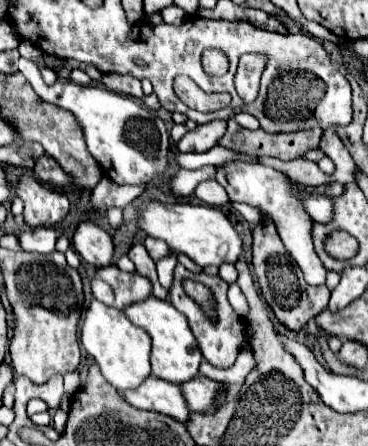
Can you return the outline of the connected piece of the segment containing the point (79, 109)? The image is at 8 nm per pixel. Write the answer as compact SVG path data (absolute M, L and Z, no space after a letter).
M19 58L19 70L25 74L41 100L69 110L75 116L83 130L87 150L99 162L105 176L109 176L115 184L143 184L155 178L155 174L159 174L155 184L163 182L163 174L169 166L169 132L155 112L143 108L129 96L97 86L81 86L69 80L57 80L55 84L47 86L37 66L25 58Z

